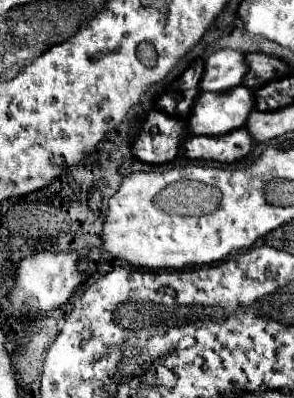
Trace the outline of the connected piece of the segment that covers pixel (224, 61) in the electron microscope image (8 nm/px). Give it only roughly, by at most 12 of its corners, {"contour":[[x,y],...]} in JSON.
{"contour":[[219,50],[205,60],[201,90],[225,92],[239,86],[245,54]]}

